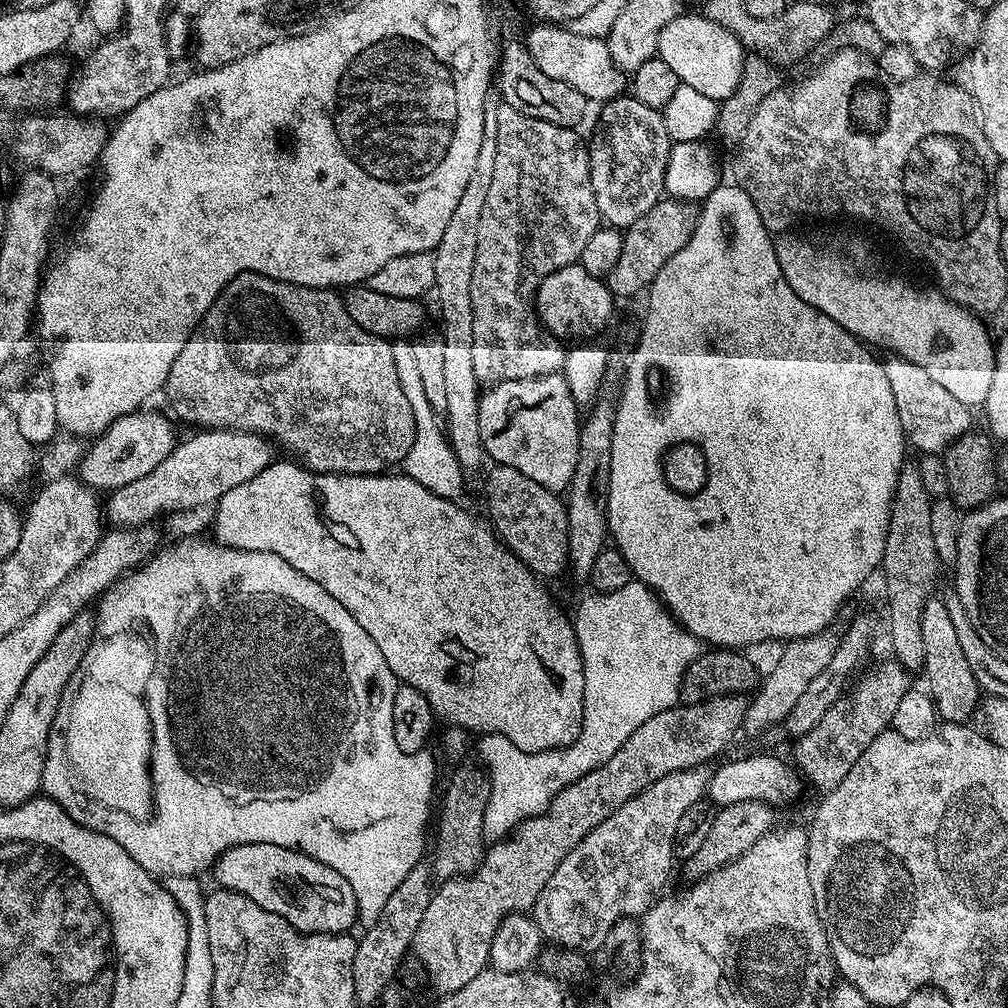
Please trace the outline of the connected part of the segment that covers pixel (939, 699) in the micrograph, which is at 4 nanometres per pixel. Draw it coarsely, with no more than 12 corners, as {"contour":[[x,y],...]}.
{"contour":[[940,598],[922,610],[922,676],[937,717],[971,721],[982,698]]}

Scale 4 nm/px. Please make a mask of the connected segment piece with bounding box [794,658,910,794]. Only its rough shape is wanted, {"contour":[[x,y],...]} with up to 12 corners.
{"contour":[[870,669],[795,741],[795,767],[832,792],[889,731],[910,673]]}

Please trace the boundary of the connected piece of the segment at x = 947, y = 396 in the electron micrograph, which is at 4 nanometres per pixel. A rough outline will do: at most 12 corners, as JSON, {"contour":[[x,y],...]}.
{"contour":[[882,364],[904,439],[943,453],[973,431],[969,405],[922,366]]}

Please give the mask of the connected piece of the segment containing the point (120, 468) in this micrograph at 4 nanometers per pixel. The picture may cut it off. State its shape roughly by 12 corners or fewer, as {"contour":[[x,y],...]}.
{"contour":[[137,410],[87,445],[81,485],[125,488],[172,453],[173,421]]}

